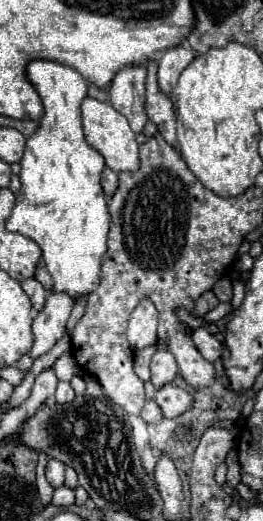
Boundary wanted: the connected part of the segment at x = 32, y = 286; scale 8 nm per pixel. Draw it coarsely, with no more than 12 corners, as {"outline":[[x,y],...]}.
{"outline":[[35,277],[25,279],[25,293],[37,311],[43,309],[47,291]]}

